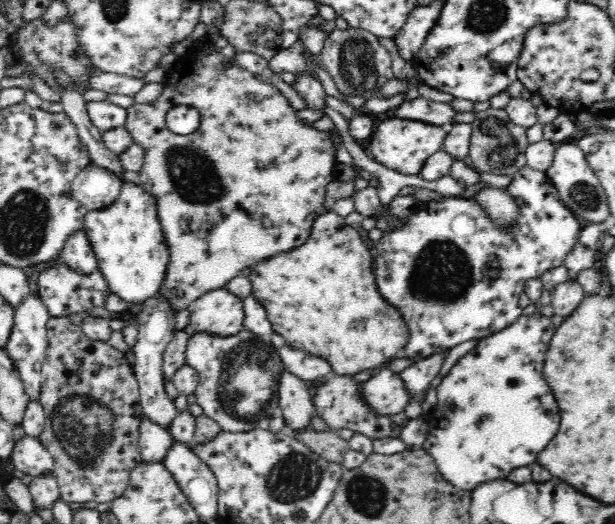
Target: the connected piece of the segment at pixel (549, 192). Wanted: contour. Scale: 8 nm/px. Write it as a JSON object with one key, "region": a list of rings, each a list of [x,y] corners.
{"region":[[[528,166],[522,167],[512,176],[512,183],[506,189],[520,206],[520,219],[514,229],[499,229],[492,225],[491,219],[469,198],[421,202],[396,231],[384,233],[379,246],[373,250],[378,293],[388,305],[398,310],[409,329],[399,357],[421,360],[508,327],[522,315],[523,308],[518,299],[525,281],[532,277],[539,279],[551,267],[562,266],[567,253],[575,246],[573,243],[580,237],[584,223],[562,203],[546,174]]]}

